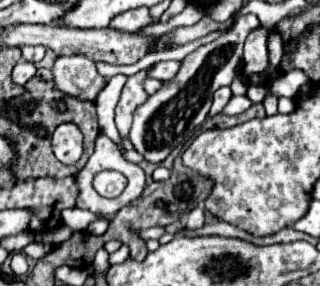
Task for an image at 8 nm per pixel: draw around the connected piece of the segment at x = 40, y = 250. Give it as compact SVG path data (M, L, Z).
M36 241L29 243L24 249L23 252L26 256L30 256L34 259L41 259L51 251L51 247L47 244L41 244Z

